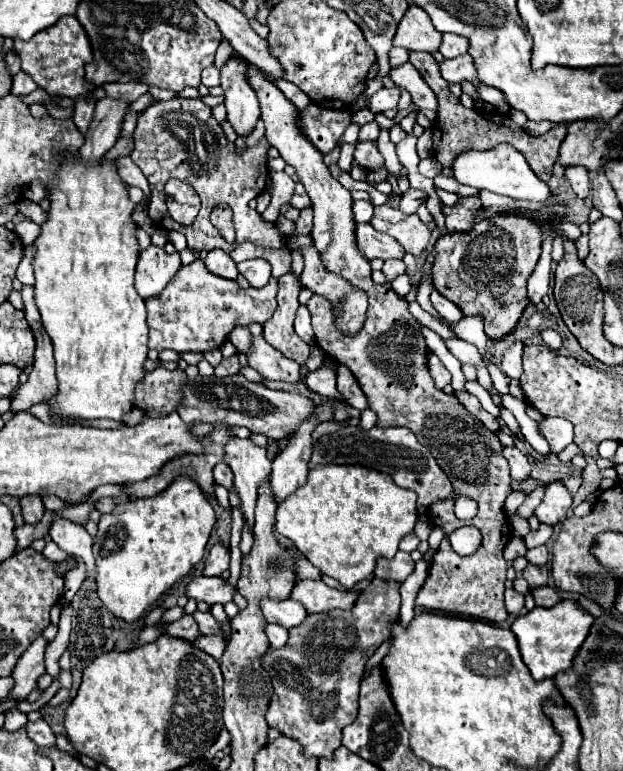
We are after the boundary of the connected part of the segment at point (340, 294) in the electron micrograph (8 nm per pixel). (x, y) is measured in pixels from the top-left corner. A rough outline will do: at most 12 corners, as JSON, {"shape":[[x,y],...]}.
{"shape":[[303,246],[301,286],[337,308],[337,328],[357,332],[368,298],[327,272],[313,246]]}

